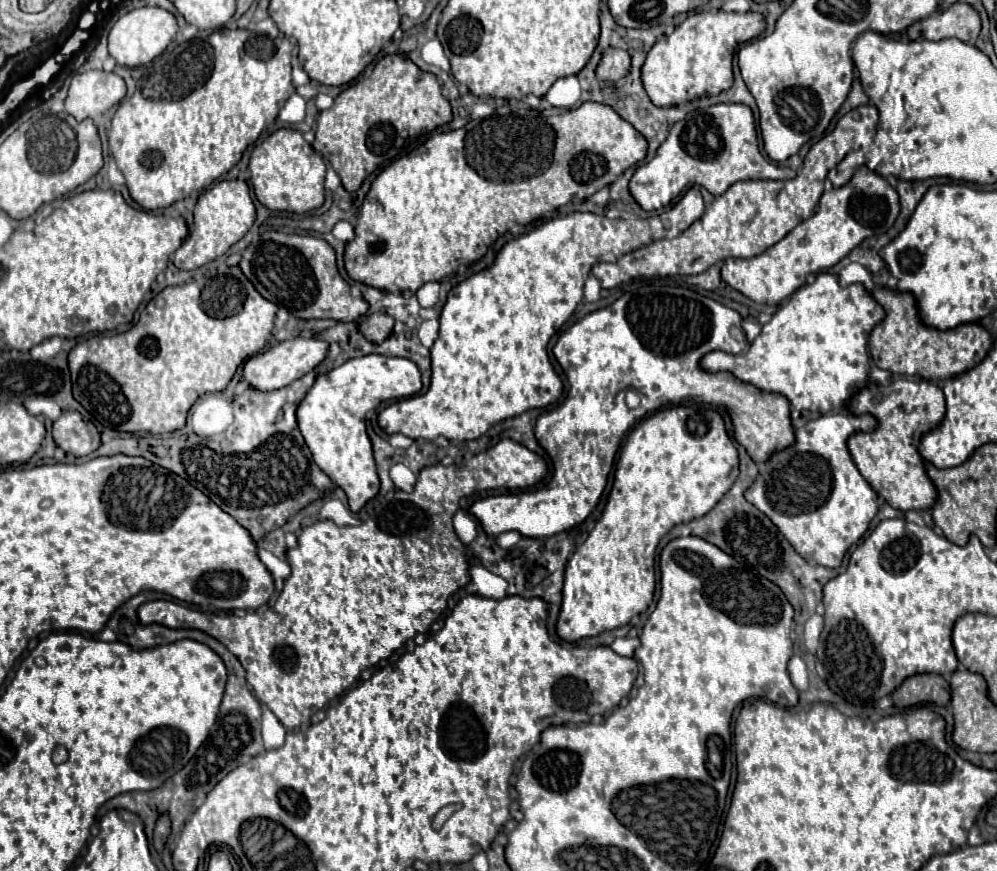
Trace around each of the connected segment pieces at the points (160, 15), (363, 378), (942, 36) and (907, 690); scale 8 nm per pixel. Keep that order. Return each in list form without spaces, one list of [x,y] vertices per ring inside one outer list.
[[[143,6],[137,10],[131,10],[127,14],[123,14],[115,26],[109,32],[109,54],[117,60],[119,66],[127,66],[127,68],[135,68],[135,66],[143,66],[149,64],[155,56],[159,56],[169,42],[175,38],[179,26],[177,26],[177,18],[175,14],[171,14],[165,8],[159,6]]]
[[[361,356],[347,360],[343,366],[321,374],[309,388],[297,408],[299,430],[309,446],[317,466],[345,490],[349,508],[359,512],[379,492],[379,476],[375,470],[371,440],[365,430],[365,412],[385,400],[399,400],[421,390],[419,368],[407,358],[393,356]]]
[[[953,4],[941,14],[915,22],[907,28],[907,40],[947,40],[957,38],[965,44],[975,44],[981,32],[981,18],[969,4]]]
[[[917,674],[909,676],[893,694],[893,704],[897,708],[909,708],[921,702],[931,702],[937,706],[949,704],[949,682],[939,674]]]

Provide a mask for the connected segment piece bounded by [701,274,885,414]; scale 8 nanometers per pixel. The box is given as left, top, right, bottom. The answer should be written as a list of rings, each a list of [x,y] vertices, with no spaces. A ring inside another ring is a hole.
[[[819,274],[813,284],[805,284],[795,290],[789,300],[773,314],[773,318],[763,324],[761,334],[753,340],[745,354],[733,356],[727,352],[709,352],[701,358],[701,368],[705,372],[731,372],[743,382],[753,384],[765,392],[783,394],[791,408],[811,410],[827,414],[831,408],[847,404],[849,398],[861,388],[869,386],[869,354],[867,340],[871,330],[885,318],[883,308],[873,300],[873,296],[861,284],[839,286],[835,274]]]

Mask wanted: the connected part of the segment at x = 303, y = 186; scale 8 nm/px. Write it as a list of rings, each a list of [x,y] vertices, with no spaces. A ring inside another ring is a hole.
[[[281,128],[269,134],[261,144],[253,148],[249,170],[257,200],[271,210],[289,210],[303,214],[319,208],[325,200],[325,162],[313,150],[313,146],[305,142],[299,130]]]

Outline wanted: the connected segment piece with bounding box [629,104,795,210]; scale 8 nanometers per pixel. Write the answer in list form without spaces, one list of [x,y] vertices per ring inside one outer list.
[[[713,104],[699,112],[687,114],[673,124],[657,156],[639,166],[631,178],[629,190],[643,210],[659,210],[677,198],[687,186],[703,186],[713,196],[721,196],[739,180],[789,180],[795,170],[765,160],[759,152],[753,112],[745,104]]]

